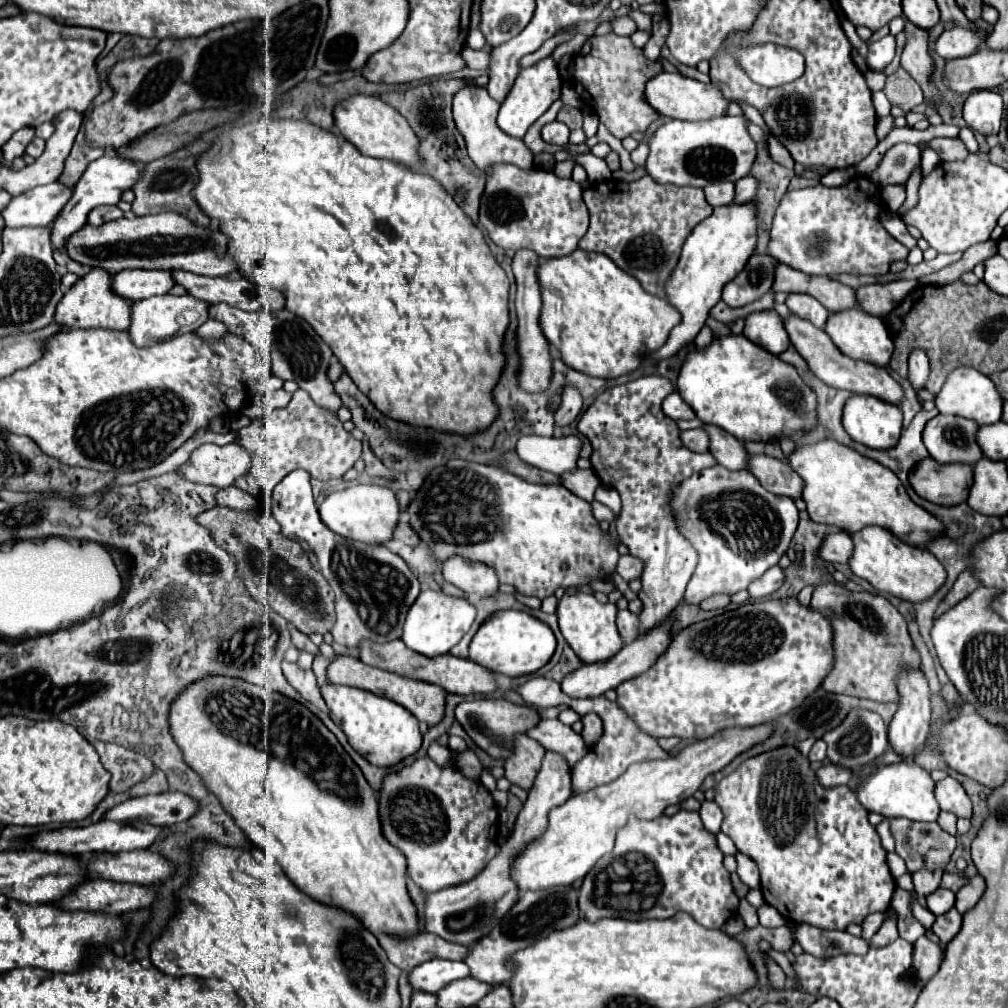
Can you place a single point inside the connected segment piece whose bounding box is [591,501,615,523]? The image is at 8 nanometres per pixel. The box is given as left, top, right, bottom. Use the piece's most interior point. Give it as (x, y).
(602, 513)

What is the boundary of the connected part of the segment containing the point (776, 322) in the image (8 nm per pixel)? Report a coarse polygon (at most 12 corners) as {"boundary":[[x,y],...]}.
{"boundary":[[775,309],[749,313],[743,335],[779,355],[791,345]]}

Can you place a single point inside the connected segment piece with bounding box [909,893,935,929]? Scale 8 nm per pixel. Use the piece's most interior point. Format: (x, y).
(922, 914)

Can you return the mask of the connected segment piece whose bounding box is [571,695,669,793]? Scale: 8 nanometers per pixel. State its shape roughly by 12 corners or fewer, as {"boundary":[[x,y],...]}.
{"boundary":[[605,695],[571,699],[605,733],[573,767],[577,793],[615,781],[631,763],[665,759],[655,737]]}

